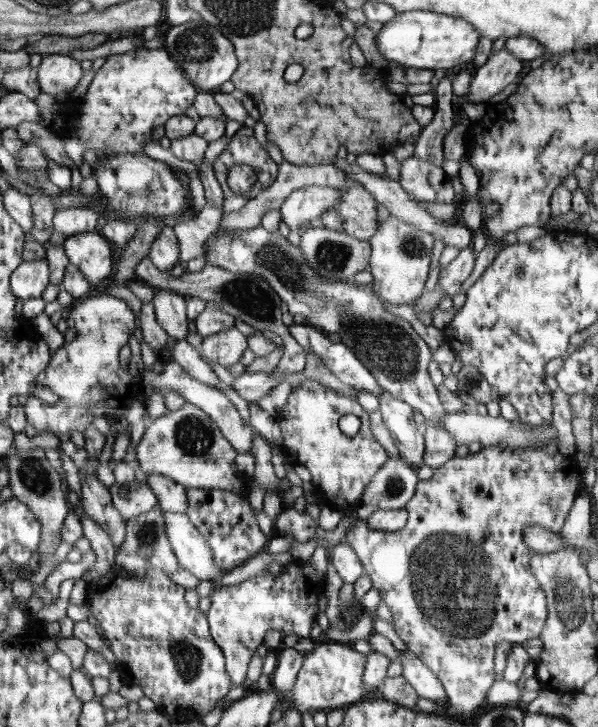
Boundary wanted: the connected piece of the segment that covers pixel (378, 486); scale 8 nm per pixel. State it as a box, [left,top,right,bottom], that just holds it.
[357,458,419,522]

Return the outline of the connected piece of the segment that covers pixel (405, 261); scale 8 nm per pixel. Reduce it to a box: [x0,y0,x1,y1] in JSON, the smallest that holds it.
[368,214,436,304]

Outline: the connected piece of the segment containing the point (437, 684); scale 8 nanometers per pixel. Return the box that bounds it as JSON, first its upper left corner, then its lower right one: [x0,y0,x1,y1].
[398,651,447,702]

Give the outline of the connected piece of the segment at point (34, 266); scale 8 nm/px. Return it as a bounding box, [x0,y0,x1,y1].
[11,259,50,301]

